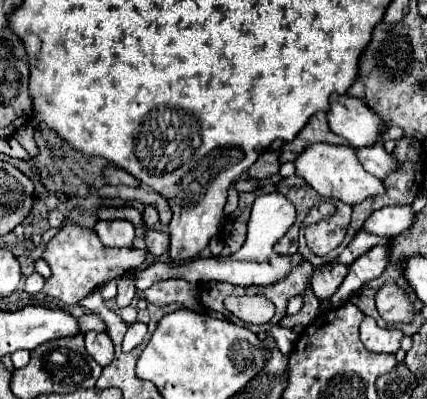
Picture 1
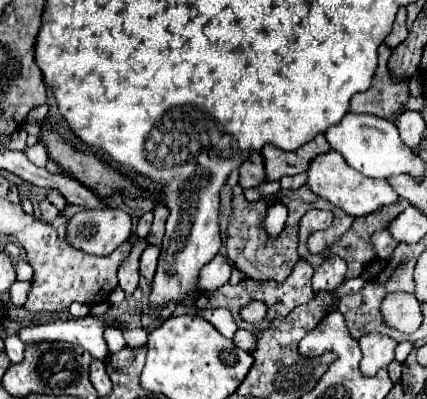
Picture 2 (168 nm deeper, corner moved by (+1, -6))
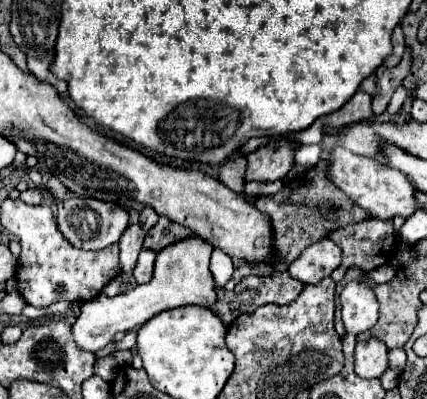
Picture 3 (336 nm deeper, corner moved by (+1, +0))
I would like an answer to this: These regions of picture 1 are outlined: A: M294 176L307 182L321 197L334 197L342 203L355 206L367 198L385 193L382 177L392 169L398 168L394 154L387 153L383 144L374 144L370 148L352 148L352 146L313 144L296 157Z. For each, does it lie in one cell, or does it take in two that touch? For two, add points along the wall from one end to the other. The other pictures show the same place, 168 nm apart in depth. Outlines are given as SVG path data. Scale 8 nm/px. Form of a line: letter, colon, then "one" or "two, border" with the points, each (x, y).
A: two, border (355, 148), (354, 153), (360, 164), (370, 174), (381, 179)

